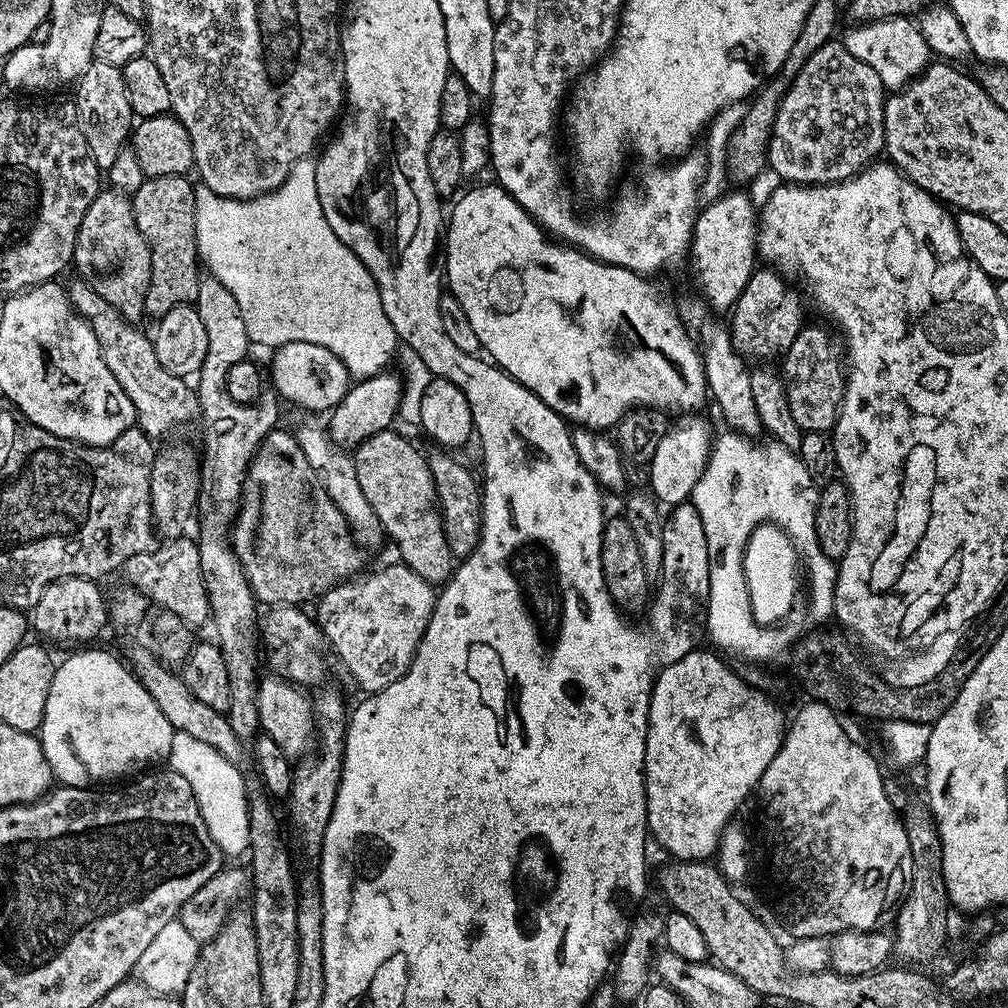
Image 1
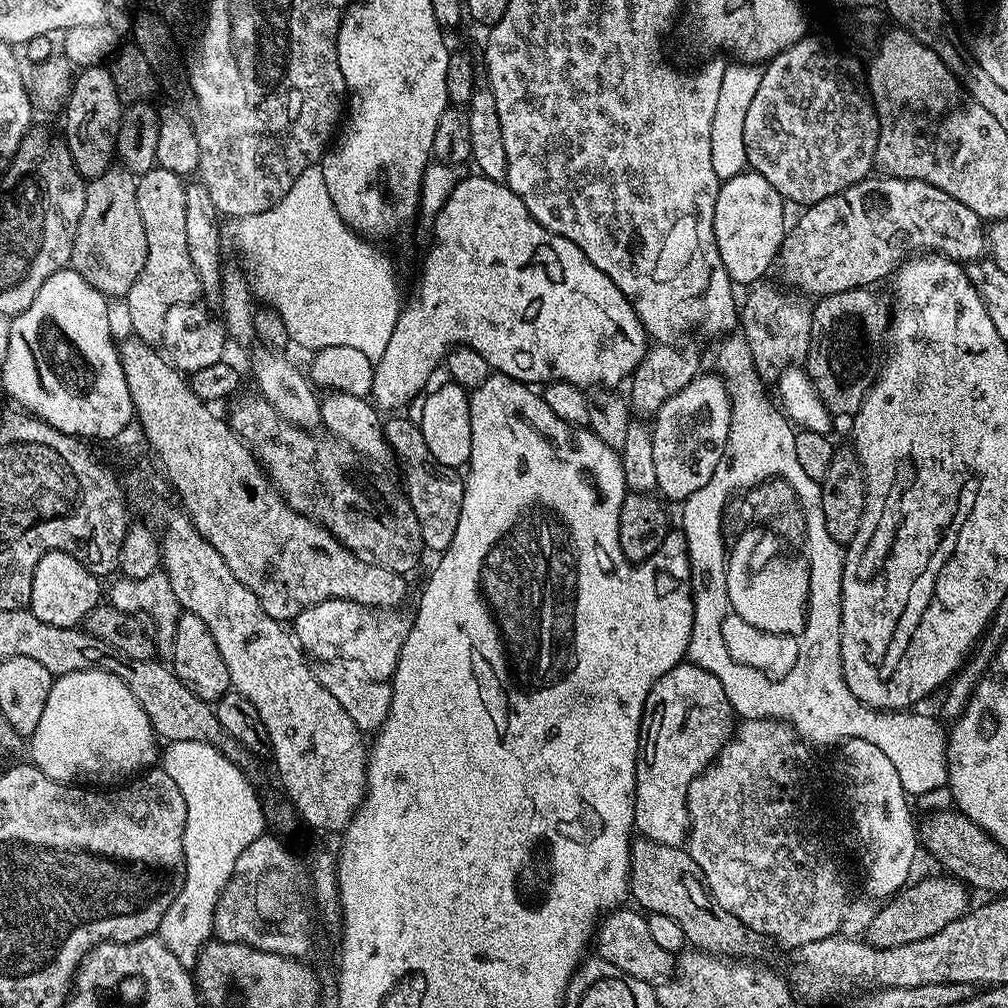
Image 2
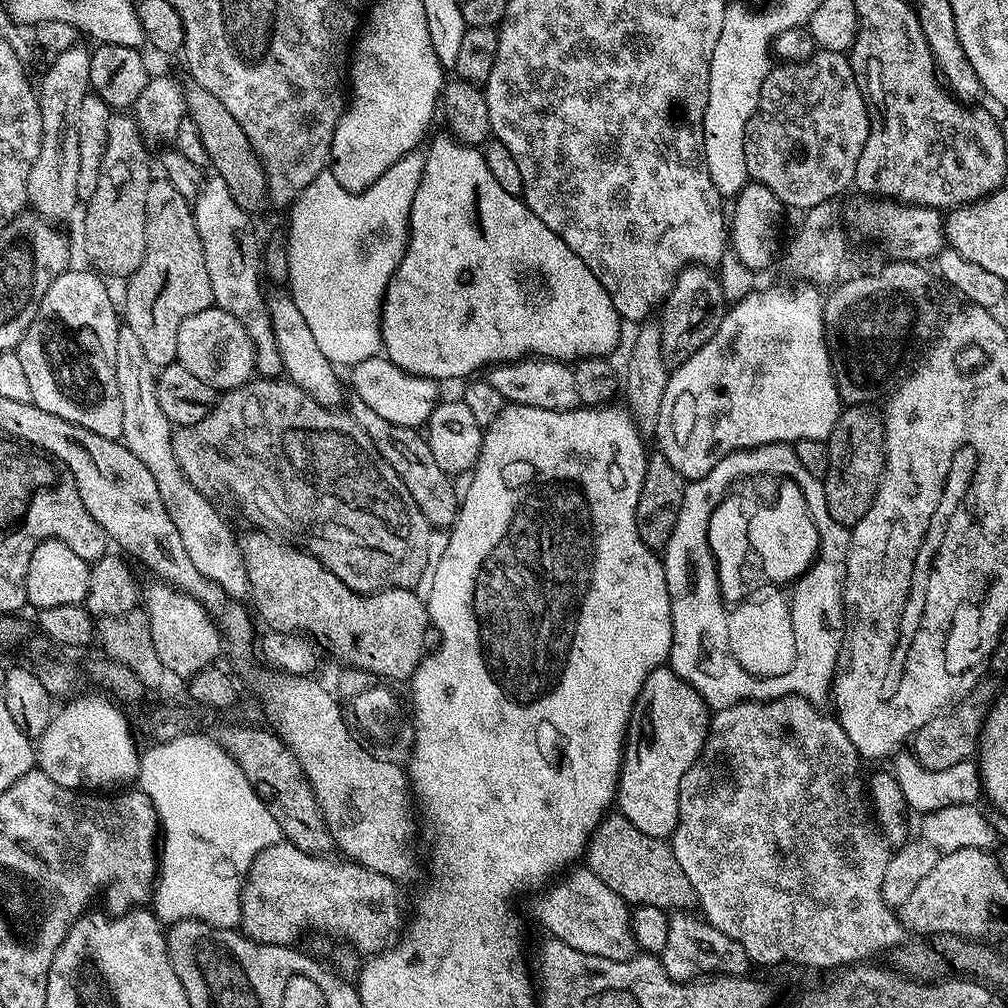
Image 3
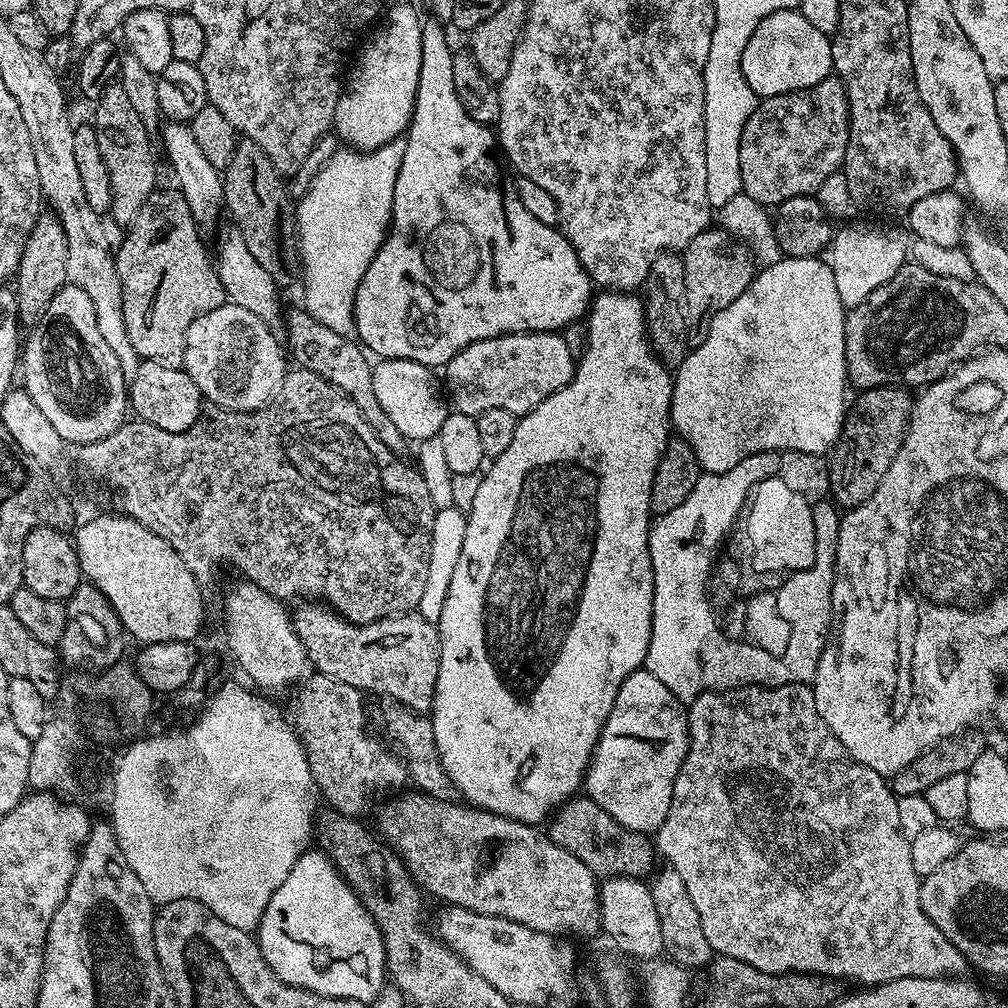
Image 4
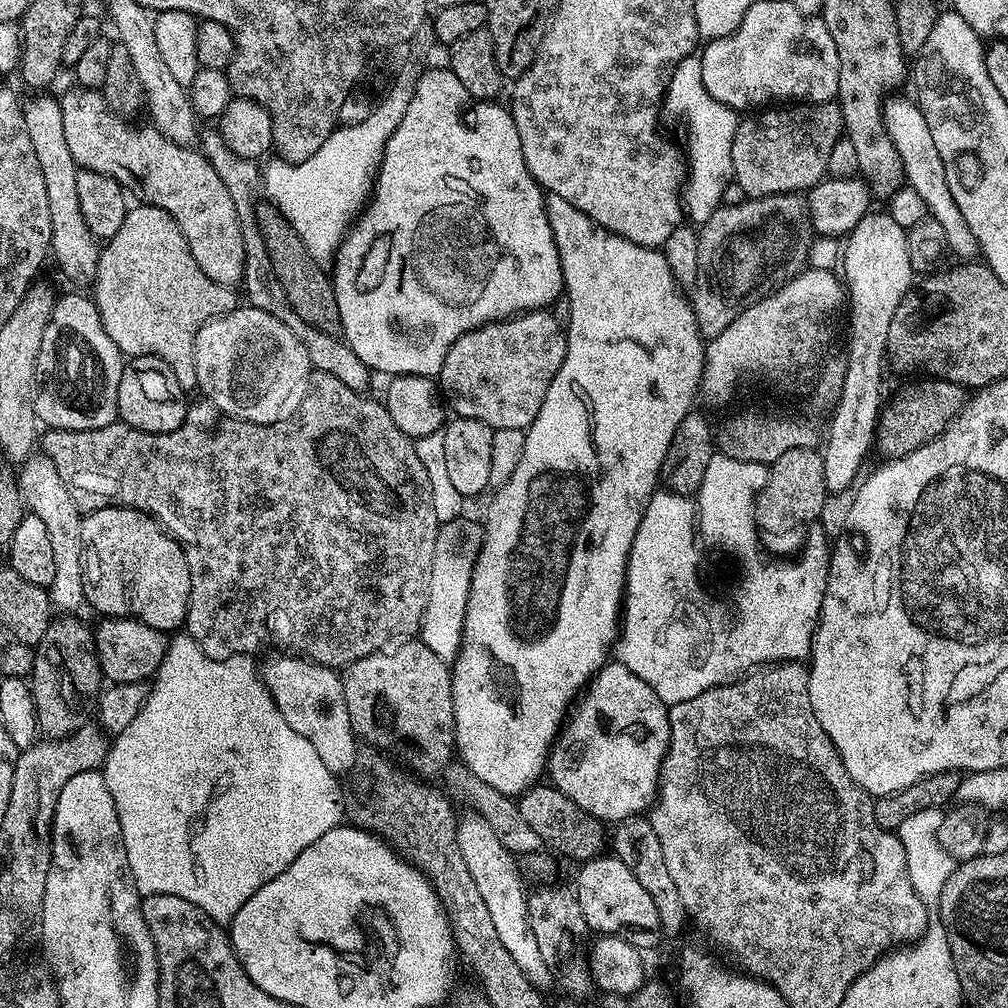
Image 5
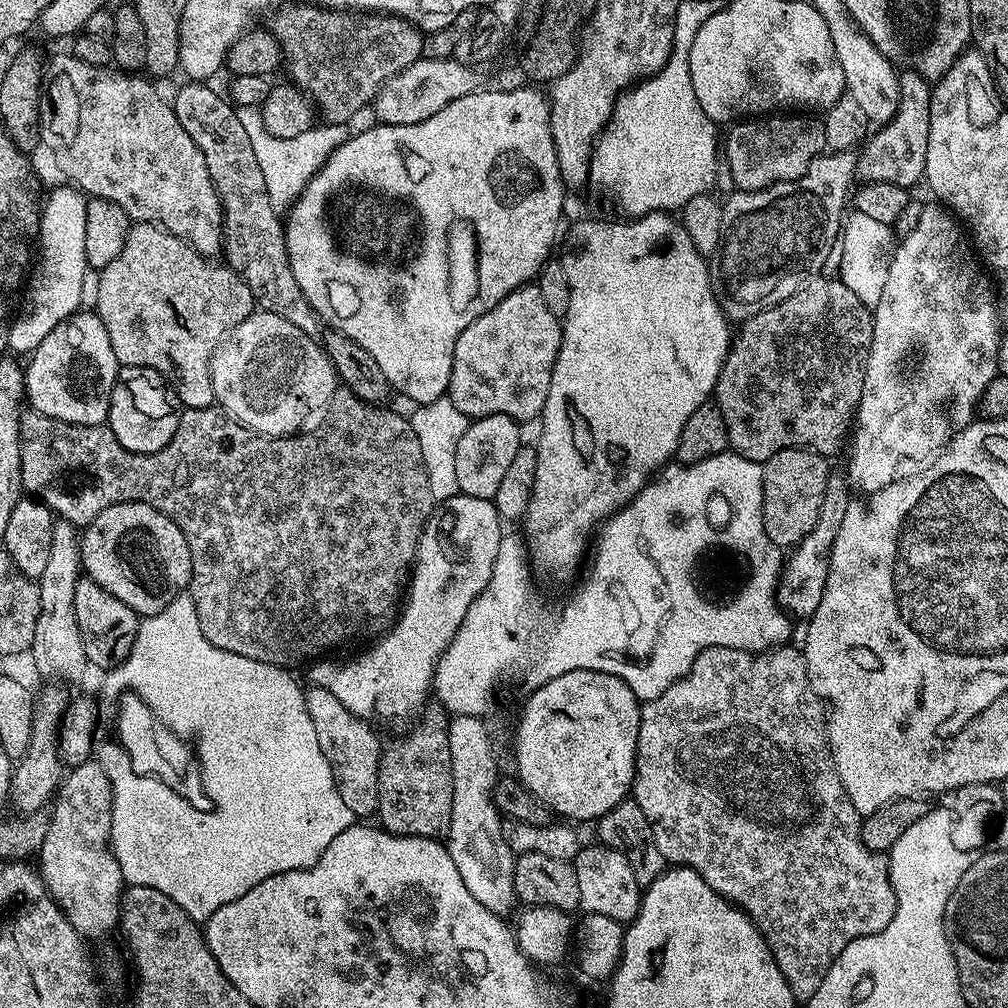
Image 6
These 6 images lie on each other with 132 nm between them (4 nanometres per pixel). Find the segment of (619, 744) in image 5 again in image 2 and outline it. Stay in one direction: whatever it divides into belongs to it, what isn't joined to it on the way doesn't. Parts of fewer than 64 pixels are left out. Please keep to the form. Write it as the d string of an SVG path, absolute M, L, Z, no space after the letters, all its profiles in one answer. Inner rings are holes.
M691 662L674 666L658 682L644 703L642 725L642 751L636 765L636 801L634 802L634 828L645 840L662 842L662 846L681 847L688 838L688 787L700 775L732 738L738 723L722 682L714 674L702 670Z

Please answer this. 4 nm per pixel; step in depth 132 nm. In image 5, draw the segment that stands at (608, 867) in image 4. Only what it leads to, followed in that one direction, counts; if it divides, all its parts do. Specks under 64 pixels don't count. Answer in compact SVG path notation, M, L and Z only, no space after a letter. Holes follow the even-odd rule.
M551 783L533 784L525 792L520 793L516 805L518 810L522 810L522 819L533 828L534 834L538 834L541 845L545 849L553 848L554 851L576 860L575 862L592 860L605 851L605 825L590 814L586 814L586 810L582 810L574 802L570 802L570 798L566 798L562 790L553 788Z

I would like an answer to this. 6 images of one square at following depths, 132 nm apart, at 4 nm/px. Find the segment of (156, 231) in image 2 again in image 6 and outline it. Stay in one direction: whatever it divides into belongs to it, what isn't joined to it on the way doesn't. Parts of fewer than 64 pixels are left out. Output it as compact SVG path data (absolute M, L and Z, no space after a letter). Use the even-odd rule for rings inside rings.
M136 222L128 229L126 246L122 246L122 254L118 254L118 258L114 258L114 262L110 262L110 266L99 269L98 272L100 281L96 284L96 305L94 305L94 311L100 317L102 326L106 326L106 334L110 336L110 346L114 346L117 365L130 368L152 368L155 372L161 372L164 379L176 391L176 396L180 399L180 403L184 408L213 407L212 383L208 373L208 367L212 361L212 352L216 349L216 345L228 335L228 332L234 330L234 326L238 326L247 316L257 311L256 299L250 294L250 286L246 286L246 282L237 272L231 270L215 272L208 264L211 263L205 257L198 255L185 240L170 234L160 225L151 222Z

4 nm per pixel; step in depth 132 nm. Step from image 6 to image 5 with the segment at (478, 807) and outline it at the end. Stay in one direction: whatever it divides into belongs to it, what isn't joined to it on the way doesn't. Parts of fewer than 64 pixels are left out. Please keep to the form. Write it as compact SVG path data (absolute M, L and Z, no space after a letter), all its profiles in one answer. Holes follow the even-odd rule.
M475 814L461 815L456 825L456 841L458 850L462 850L462 858L466 858L466 870L470 870L470 878L474 878L474 886L478 886L478 894L490 910L490 919L494 922L494 934L502 946L514 958L514 962L526 974L526 978L534 987L547 989L548 983L553 983L552 971L542 962L542 954L538 951L538 941L534 939L534 930L530 930L528 917L528 897L526 887L520 878L517 857L498 842L498 834L486 822L486 818Z

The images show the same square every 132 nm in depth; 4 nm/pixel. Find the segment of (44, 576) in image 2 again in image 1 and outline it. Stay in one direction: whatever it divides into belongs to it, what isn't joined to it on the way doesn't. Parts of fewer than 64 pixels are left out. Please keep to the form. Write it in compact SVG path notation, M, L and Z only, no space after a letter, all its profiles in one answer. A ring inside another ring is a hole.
M67 576L48 584L46 590L42 590L42 598L38 598L38 602L30 610L30 624L34 632L40 636L45 636L45 638L40 637L45 641L57 640L60 644L76 644L72 646L84 646L95 641L92 639L110 624L110 608L106 603L106 596L104 600L103 594L100 593L100 587L101 585L97 581L87 580L81 576Z

